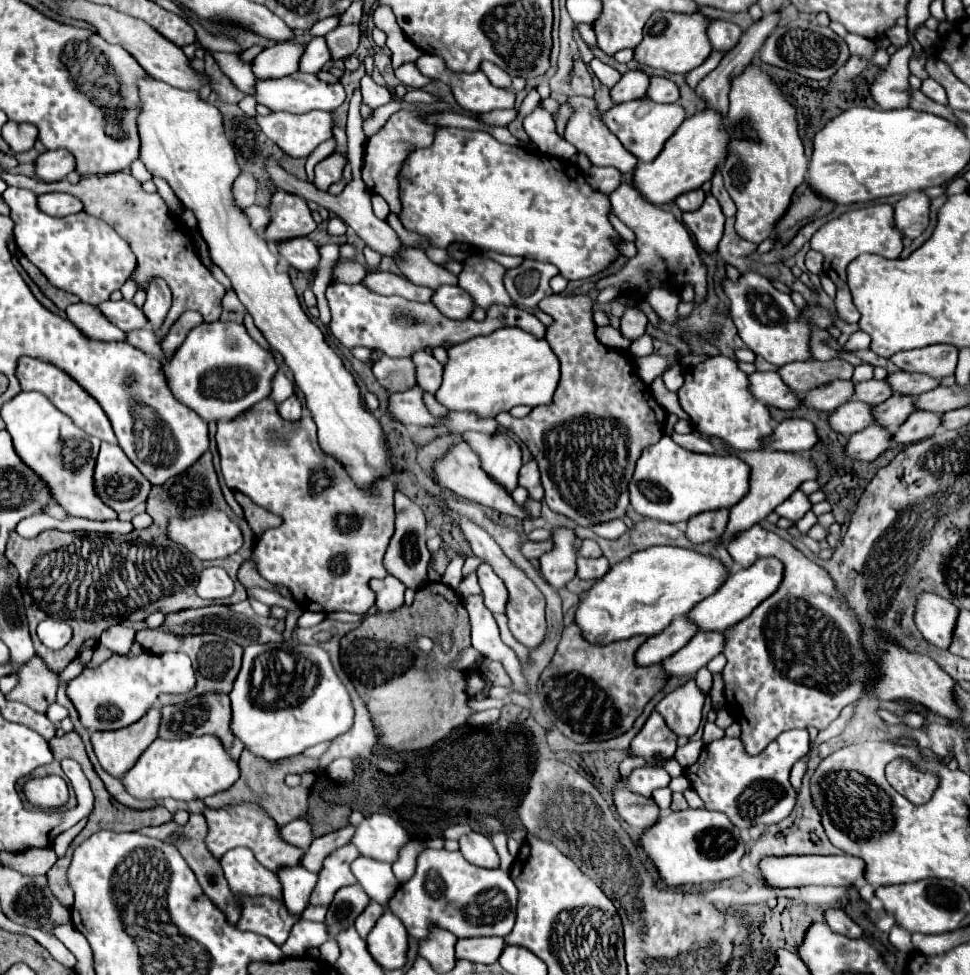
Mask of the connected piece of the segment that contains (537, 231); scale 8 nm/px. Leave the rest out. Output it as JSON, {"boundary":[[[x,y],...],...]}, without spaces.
{"boundary":[[[439,127],[435,131],[435,141],[433,141],[431,147],[413,149],[407,155],[407,159],[401,167],[401,173],[399,173],[399,195],[401,195],[401,205],[403,205],[403,209],[399,213],[399,219],[401,219],[403,227],[407,231],[413,231],[413,233],[425,237],[431,247],[447,249],[453,243],[465,243],[475,251],[495,251],[495,253],[503,253],[503,255],[519,255],[523,259],[553,263],[565,279],[591,277],[591,275],[603,271],[617,257],[617,249],[613,247],[613,239],[619,239],[619,235],[615,233],[615,229],[611,227],[611,223],[607,219],[607,213],[611,211],[609,197],[603,195],[603,193],[593,191],[587,185],[587,181],[583,177],[583,171],[575,163],[571,163],[569,159],[555,159],[555,157],[543,155],[539,151],[529,151],[529,149],[523,149],[523,147],[517,149],[517,147],[499,143],[487,131],[469,131],[469,129],[459,129],[459,127]]]}

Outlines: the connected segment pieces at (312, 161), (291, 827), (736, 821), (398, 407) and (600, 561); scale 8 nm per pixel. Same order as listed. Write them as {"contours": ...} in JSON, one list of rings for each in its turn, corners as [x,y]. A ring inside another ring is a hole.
{"contours":[[[[334,137],[321,143],[315,151],[307,158],[305,171],[307,171],[307,181],[313,181],[313,167],[320,161],[331,155],[334,151],[336,142]]],[[[295,819],[295,821],[287,823],[283,829],[279,829],[279,837],[293,847],[307,849],[311,845],[313,833],[311,833],[311,827],[303,819]]],[[[791,729],[781,733],[759,755],[749,755],[739,737],[721,737],[709,743],[699,759],[683,771],[691,789],[697,791],[705,809],[721,811],[739,829],[753,825],[771,825],[785,819],[795,805],[795,791],[789,785],[791,767],[809,751],[809,733]]],[[[413,387],[413,389],[405,391],[405,393],[393,393],[391,395],[391,403],[389,403],[391,413],[405,425],[421,427],[421,425],[439,423],[437,419],[433,419],[433,415],[423,405],[421,395],[423,395],[421,387]]],[[[577,557],[577,577],[581,579],[599,579],[607,571],[609,571],[609,561],[605,557],[597,557],[597,559]]]]}

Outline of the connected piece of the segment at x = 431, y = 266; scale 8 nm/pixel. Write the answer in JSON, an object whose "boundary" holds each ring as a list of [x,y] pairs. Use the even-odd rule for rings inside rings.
{"boundary":[[[401,243],[395,263],[399,267],[399,271],[411,279],[415,285],[423,285],[429,289],[437,289],[439,285],[457,285],[457,277],[447,271],[445,267],[439,267],[435,263],[431,263],[425,255],[425,251],[421,249],[411,249],[405,243]]]}

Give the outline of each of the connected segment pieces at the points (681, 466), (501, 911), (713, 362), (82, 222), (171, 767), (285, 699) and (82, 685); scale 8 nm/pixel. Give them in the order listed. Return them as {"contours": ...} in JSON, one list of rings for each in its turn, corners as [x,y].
{"contours":[[[[663,435],[661,441],[647,447],[637,461],[629,487],[631,505],[637,513],[649,519],[659,519],[665,523],[689,521],[699,513],[731,509],[737,505],[749,491],[749,473],[751,467],[739,457],[693,453],[675,445],[669,435]]],[[[425,849],[417,857],[415,875],[399,885],[389,901],[389,909],[401,919],[415,939],[427,937],[429,923],[451,931],[455,937],[507,937],[515,923],[517,887],[509,873],[483,869],[469,863],[459,851]]],[[[715,355],[685,373],[685,383],[677,395],[681,407],[691,415],[703,435],[715,435],[735,449],[757,451],[763,449],[763,437],[771,433],[771,417],[769,409],[749,393],[747,385],[747,375],[733,359]]],[[[7,187],[3,193],[15,223],[15,241],[21,253],[49,279],[51,285],[77,295],[83,303],[99,305],[129,279],[135,269],[135,255],[107,223],[85,211],[67,217],[49,217],[39,211],[35,193],[19,187]]],[[[203,735],[177,741],[155,739],[139,757],[135,767],[123,775],[123,785],[127,793],[135,799],[161,801],[171,797],[175,801],[193,801],[227,791],[237,779],[237,763],[223,751],[223,745],[219,745],[215,737]]],[[[267,643],[245,647],[243,667],[233,683],[229,699],[233,711],[231,733],[243,743],[249,753],[267,761],[279,761],[291,755],[299,755],[311,745],[335,739],[353,725],[353,707],[349,693],[335,675],[329,655],[317,645],[291,647],[289,643]]],[[[141,653],[133,659],[113,655],[99,667],[83,669],[81,675],[67,681],[67,697],[79,713],[79,721],[87,731],[113,731],[139,721],[157,701],[161,693],[181,695],[195,689],[195,671],[191,659],[183,653],[165,653],[161,657]]]]}

